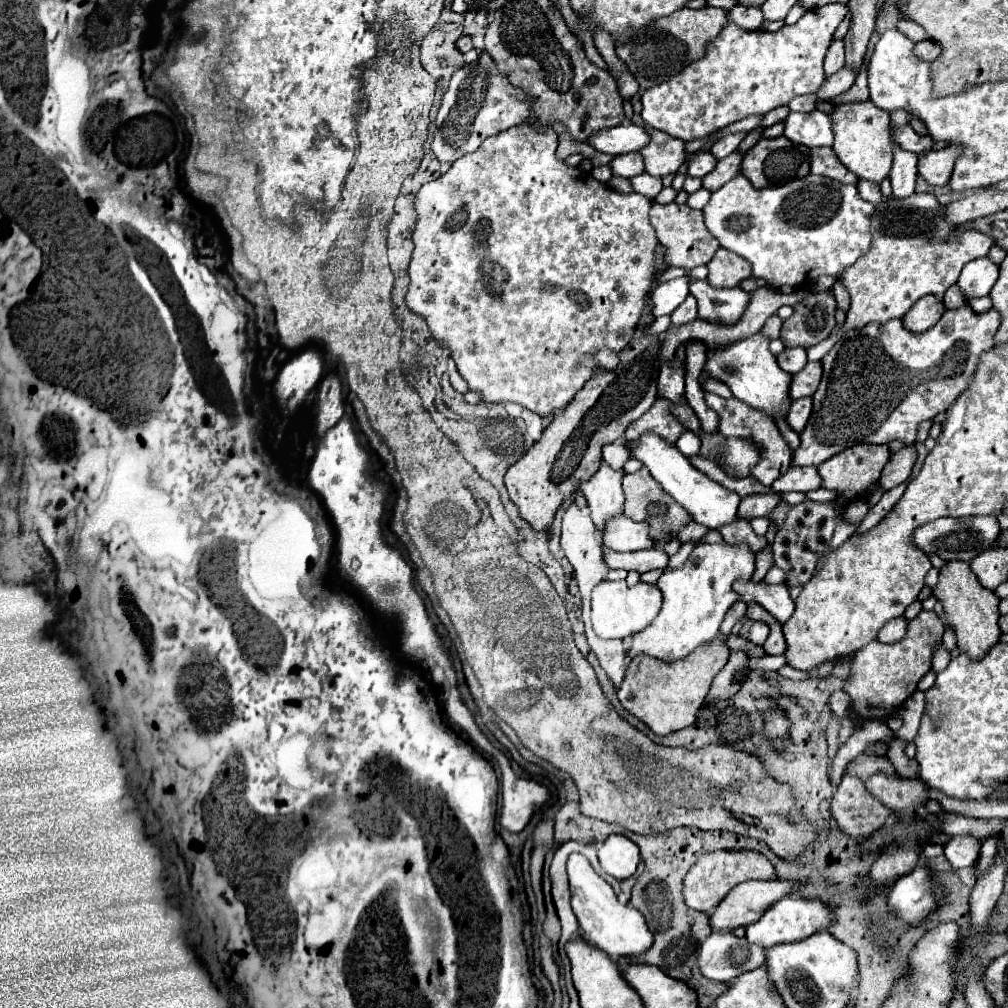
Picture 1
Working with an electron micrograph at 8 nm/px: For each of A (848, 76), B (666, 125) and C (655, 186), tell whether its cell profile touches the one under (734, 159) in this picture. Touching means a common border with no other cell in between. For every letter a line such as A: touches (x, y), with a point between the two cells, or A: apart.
A: apart
B: apart
C: apart

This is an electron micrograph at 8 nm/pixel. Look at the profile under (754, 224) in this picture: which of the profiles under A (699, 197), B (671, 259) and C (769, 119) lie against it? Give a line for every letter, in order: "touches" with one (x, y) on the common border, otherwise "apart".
A: touches (707, 202)
B: touches (708, 230)
C: apart

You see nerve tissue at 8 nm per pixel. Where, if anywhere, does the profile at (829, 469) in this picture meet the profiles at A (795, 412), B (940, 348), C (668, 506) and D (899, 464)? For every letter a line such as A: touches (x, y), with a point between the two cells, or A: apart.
A: apart
B: touches (851, 446)
C: apart
D: touches (883, 468)

